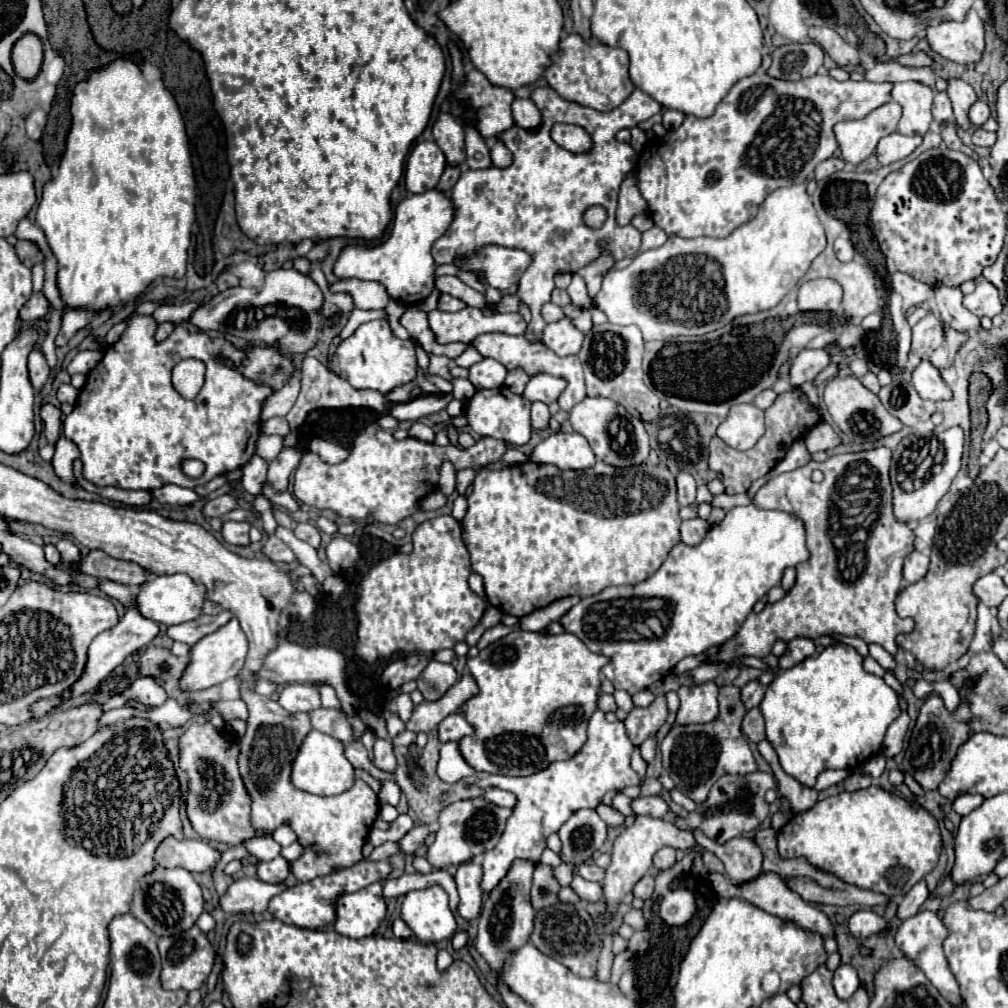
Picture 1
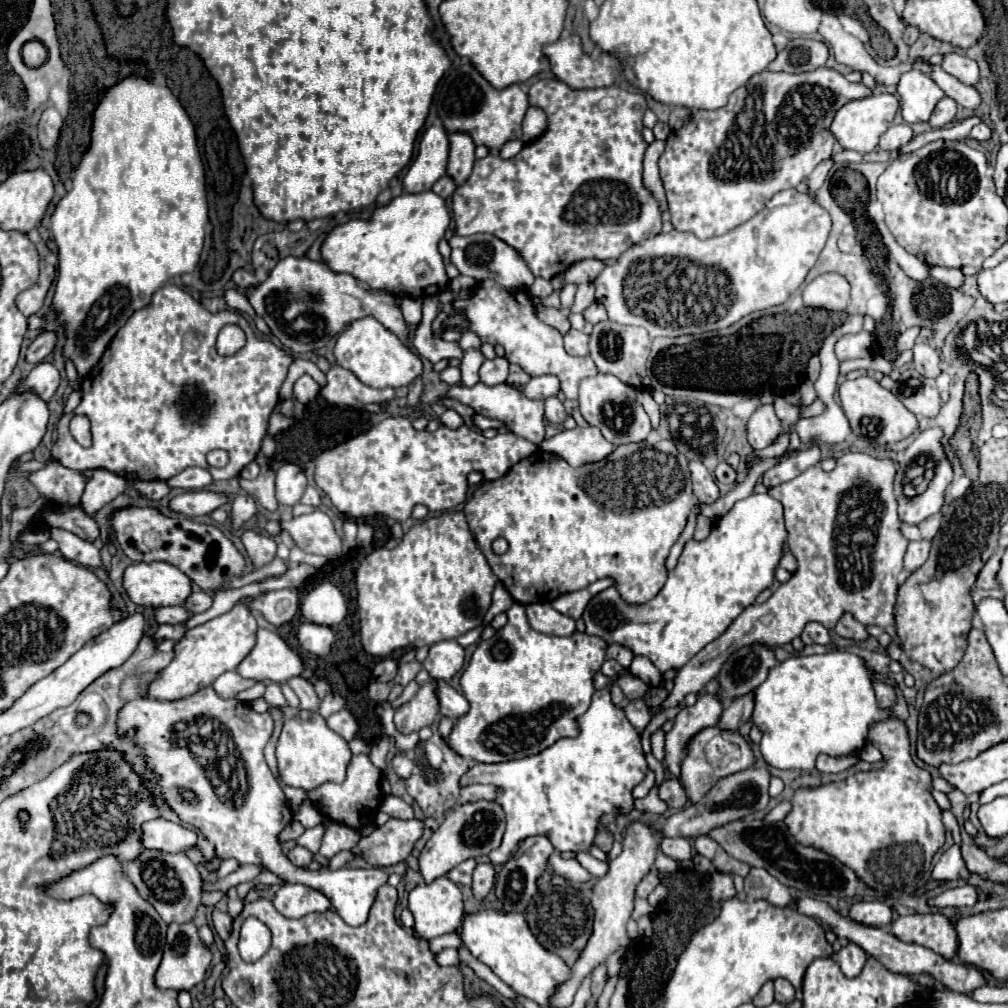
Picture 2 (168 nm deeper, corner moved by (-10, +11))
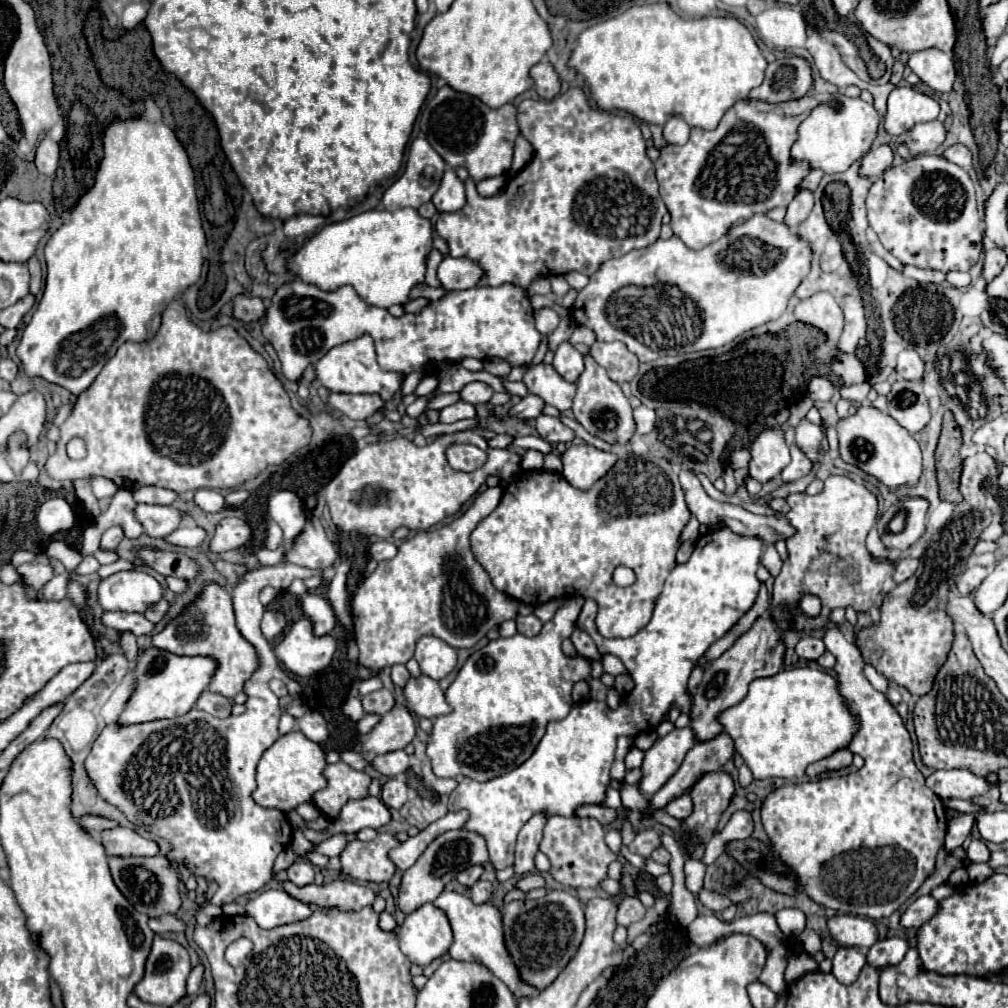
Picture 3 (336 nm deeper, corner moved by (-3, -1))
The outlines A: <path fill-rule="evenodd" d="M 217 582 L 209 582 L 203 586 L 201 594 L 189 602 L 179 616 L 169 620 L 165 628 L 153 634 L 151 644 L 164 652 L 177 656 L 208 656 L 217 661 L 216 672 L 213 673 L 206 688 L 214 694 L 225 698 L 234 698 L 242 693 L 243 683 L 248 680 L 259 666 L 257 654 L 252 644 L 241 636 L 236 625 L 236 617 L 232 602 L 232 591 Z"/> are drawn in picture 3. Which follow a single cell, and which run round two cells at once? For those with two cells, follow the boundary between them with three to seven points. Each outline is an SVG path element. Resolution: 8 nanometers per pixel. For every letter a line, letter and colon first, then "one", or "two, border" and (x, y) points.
A: one

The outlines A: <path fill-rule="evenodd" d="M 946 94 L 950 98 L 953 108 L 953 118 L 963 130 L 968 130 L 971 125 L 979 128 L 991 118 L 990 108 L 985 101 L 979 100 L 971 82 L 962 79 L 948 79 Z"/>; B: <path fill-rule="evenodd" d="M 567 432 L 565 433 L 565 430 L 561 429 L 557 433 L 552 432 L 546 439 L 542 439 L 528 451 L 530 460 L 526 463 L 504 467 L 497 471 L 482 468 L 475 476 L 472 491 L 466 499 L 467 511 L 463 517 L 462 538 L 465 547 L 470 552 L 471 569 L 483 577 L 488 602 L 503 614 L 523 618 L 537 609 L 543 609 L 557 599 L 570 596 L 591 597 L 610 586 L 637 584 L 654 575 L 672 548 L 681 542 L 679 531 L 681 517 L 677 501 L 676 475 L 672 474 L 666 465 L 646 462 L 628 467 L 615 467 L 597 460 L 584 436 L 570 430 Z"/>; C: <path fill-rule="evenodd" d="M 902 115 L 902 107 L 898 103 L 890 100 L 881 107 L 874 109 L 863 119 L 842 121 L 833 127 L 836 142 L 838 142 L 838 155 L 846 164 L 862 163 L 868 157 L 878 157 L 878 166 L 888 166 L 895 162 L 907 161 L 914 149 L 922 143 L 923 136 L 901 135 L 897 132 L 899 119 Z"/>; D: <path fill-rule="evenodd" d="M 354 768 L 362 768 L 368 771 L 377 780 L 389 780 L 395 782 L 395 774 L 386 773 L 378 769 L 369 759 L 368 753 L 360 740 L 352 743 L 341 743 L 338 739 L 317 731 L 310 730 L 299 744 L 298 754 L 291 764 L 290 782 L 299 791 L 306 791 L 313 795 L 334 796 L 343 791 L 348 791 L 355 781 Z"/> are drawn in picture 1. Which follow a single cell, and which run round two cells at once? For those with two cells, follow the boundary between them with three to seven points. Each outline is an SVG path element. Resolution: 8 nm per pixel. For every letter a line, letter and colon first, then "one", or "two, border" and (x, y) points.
A: two, border (978, 100), (966, 111), (966, 117), (971, 124)
B: two, border (528, 460), (554, 464), (559, 468), (574, 470), (592, 466), (597, 460)
C: two, border (896, 132), (886, 134), (877, 143), (874, 156)
D: two, border (343, 743), (343, 754), (354, 767)

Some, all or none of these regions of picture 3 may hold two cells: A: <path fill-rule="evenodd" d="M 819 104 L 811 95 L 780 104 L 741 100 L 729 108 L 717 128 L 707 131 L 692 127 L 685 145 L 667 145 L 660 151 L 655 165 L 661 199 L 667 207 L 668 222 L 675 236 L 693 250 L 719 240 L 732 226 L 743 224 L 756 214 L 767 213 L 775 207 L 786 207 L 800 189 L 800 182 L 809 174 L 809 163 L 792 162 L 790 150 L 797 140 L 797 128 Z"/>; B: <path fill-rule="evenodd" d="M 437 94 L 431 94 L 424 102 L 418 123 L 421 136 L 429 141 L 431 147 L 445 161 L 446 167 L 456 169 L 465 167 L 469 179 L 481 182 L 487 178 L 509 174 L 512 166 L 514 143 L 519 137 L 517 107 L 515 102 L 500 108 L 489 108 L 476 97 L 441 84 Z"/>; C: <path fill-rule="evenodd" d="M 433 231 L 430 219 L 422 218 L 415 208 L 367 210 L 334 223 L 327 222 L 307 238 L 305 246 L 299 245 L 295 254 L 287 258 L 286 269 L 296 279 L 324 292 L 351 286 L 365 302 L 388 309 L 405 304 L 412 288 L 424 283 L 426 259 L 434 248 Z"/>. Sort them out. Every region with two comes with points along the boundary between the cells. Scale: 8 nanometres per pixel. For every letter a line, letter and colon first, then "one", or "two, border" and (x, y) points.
A: one
B: one
C: one

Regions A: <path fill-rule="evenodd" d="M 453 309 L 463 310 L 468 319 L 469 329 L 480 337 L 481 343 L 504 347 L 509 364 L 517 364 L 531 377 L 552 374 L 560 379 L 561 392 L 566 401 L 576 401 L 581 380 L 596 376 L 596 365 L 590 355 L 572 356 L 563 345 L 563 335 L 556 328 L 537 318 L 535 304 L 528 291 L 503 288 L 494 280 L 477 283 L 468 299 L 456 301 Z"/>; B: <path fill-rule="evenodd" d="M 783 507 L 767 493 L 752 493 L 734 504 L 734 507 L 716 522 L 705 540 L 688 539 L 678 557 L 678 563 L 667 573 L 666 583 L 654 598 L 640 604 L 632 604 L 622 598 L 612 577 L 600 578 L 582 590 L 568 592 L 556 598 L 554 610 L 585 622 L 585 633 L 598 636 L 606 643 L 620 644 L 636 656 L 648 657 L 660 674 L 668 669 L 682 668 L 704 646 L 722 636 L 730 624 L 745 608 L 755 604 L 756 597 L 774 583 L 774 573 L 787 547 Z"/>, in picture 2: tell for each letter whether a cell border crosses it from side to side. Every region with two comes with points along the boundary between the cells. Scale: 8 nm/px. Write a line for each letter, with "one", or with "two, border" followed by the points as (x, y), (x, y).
A: one
B: two, border (614, 585), (612, 584), (599, 591), (587, 603), (582, 615), (579, 617)

